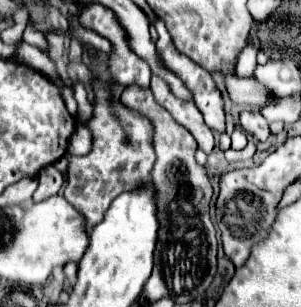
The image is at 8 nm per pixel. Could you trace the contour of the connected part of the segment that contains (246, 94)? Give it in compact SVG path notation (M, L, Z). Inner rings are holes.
M226 76L226 86L230 100L236 104L252 104L252 106L262 106L272 100L272 96L254 80L254 78L236 78L236 76Z

